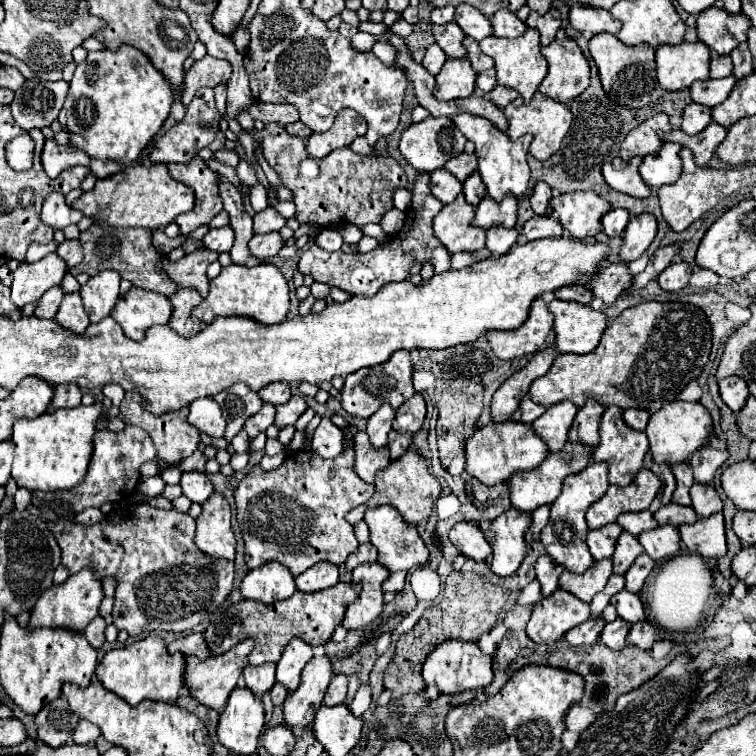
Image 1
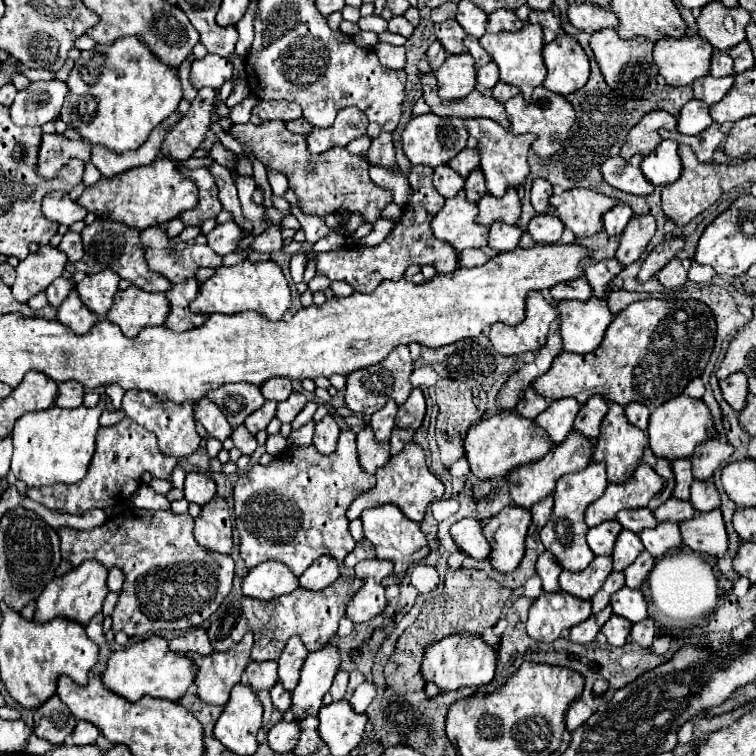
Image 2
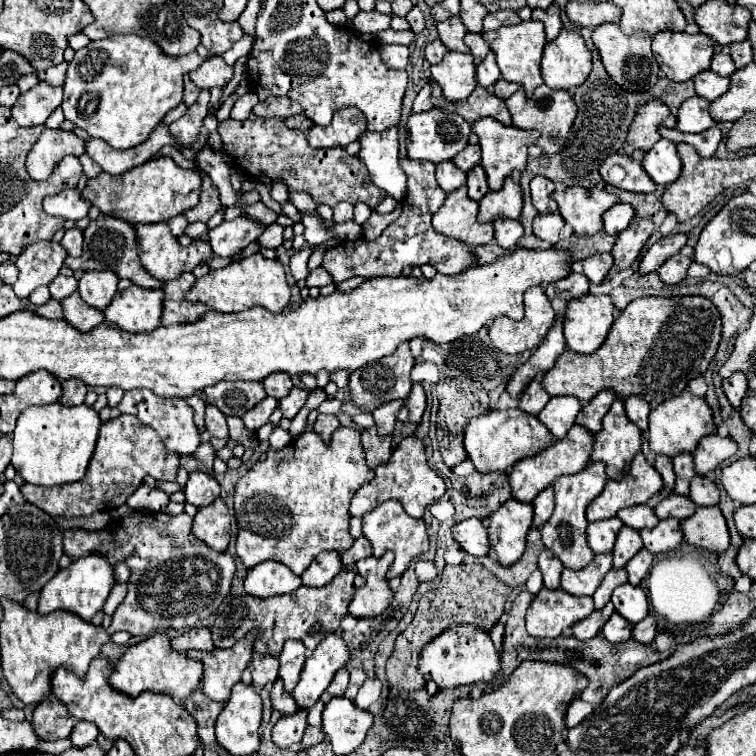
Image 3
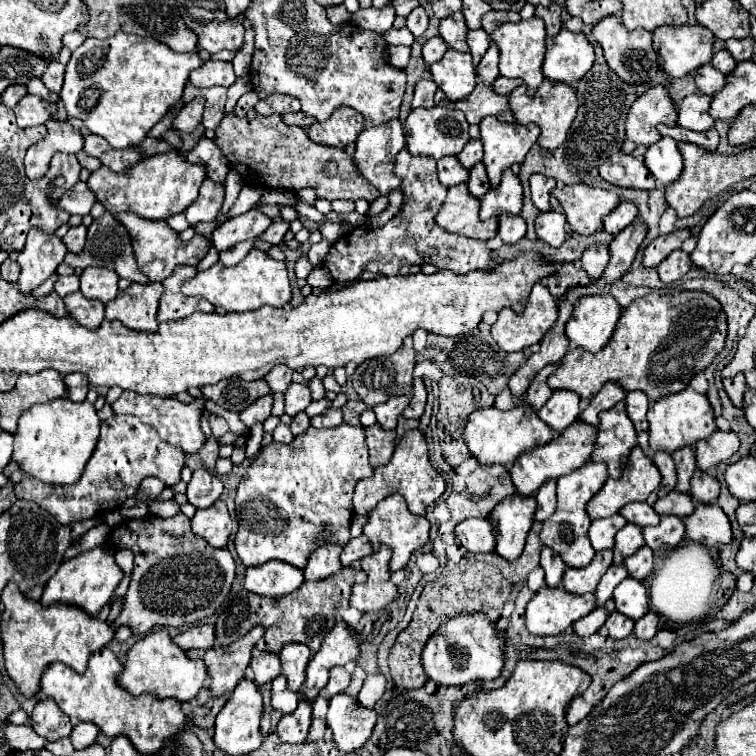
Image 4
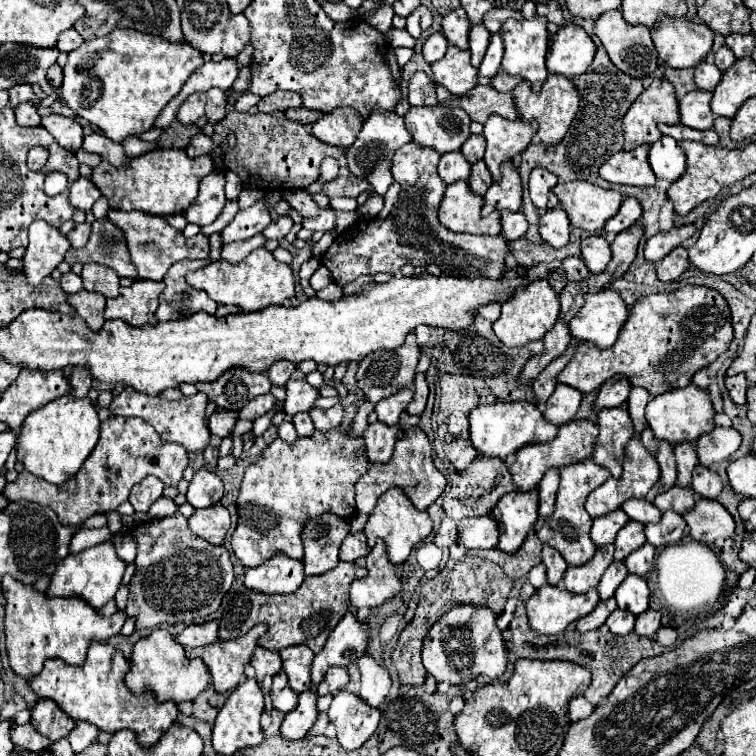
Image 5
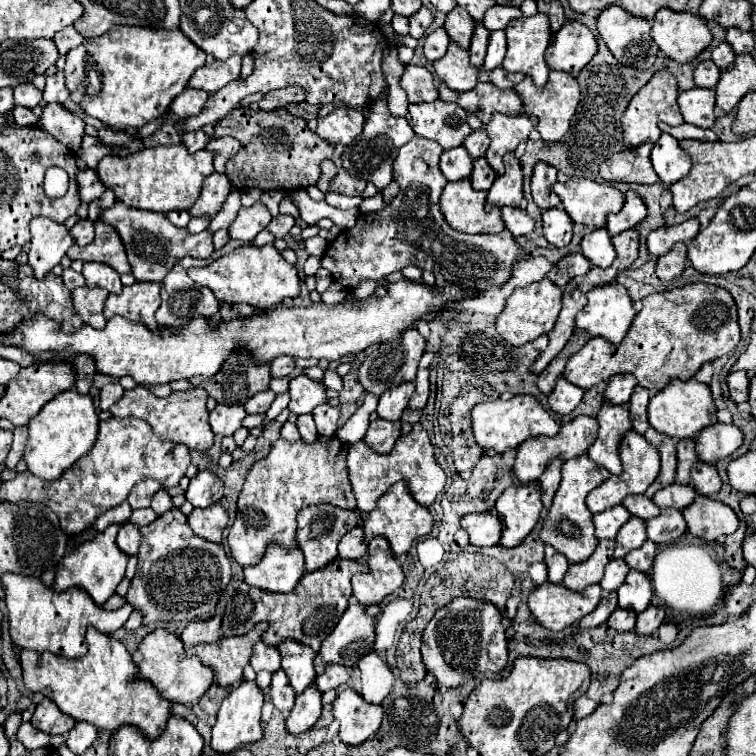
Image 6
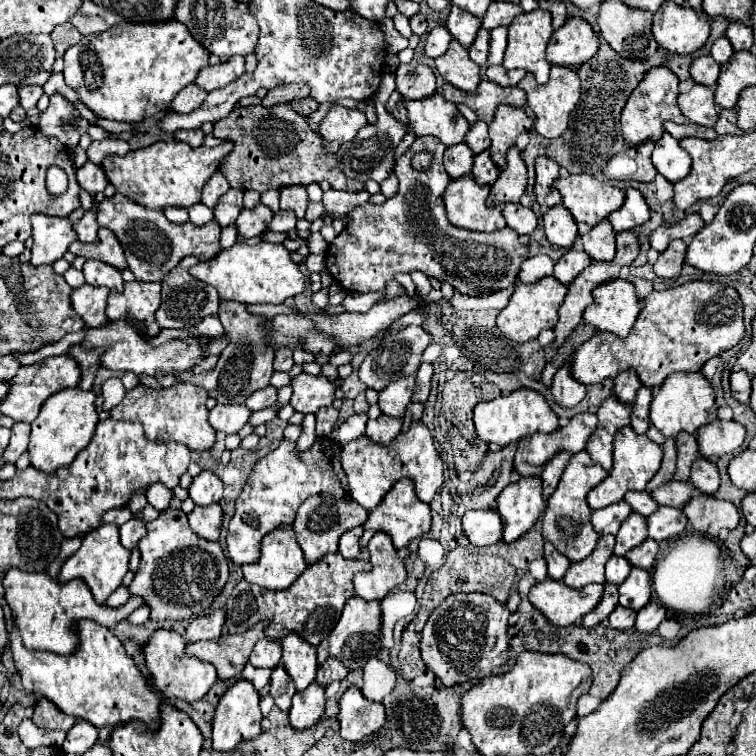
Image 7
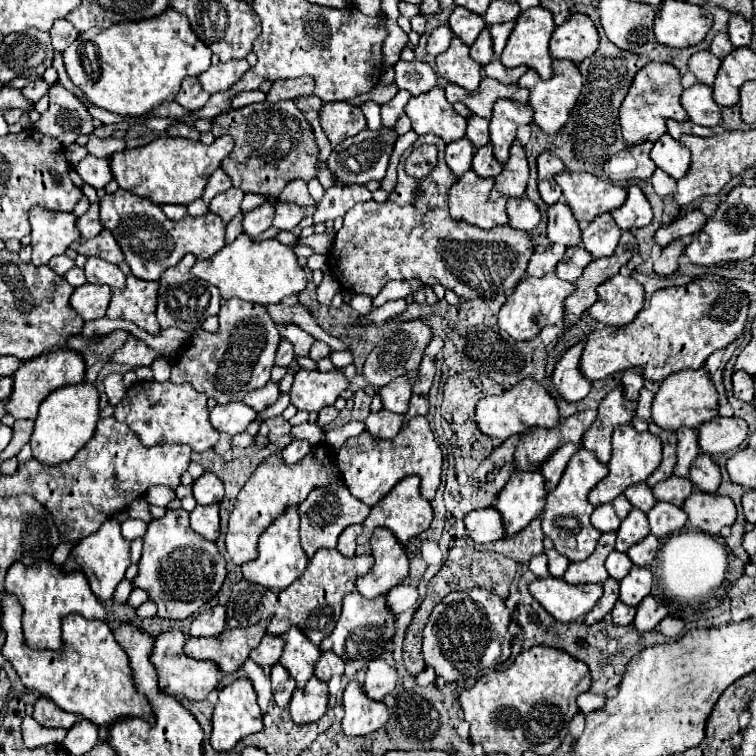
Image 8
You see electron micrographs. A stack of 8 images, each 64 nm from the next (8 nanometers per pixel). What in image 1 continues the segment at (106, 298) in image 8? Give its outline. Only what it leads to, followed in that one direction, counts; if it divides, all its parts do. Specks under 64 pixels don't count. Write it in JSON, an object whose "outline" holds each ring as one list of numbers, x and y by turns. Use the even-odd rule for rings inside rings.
{"outline":[[72,292,72,294,64,296,64,300,60,304,60,310,56,314,56,322,62,328,68,328,76,334,82,334,90,326,88,314,84,312,84,306,82,306,82,300,80,300,78,292]]}

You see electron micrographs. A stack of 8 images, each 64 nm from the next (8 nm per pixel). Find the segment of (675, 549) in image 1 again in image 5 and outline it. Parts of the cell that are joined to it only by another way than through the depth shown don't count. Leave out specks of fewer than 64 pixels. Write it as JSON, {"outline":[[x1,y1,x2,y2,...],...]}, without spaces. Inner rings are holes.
{"outline":[[666,510,662,514,660,522,646,524,644,532,646,532,646,538,652,546,662,548,662,546,668,546,668,544,676,544,684,536,684,530,686,530,684,518,678,512]]}

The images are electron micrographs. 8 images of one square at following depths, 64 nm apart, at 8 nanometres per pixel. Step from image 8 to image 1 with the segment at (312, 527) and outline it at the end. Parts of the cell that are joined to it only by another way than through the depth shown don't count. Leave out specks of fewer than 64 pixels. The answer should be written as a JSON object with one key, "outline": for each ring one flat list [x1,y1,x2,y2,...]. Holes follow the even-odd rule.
{"outline":[[322,560,296,578,296,588,302,592,318,592,334,586,336,582,338,582,338,566,328,560]]}

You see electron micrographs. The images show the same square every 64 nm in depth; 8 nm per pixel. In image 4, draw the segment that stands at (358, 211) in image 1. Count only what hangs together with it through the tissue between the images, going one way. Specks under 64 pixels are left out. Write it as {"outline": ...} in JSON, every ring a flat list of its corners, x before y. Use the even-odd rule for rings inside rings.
{"outline":[[226,114,214,132,218,148,224,152,230,166,242,176,244,184,248,186,256,186,260,190,284,188,290,192,298,192,302,188,312,186,316,188,318,198,326,198,330,202,336,198,346,200,364,198,372,202,380,196,376,188,372,188,372,184,368,184,368,180,364,180,356,172,350,154,346,154,342,148,314,144,300,126,284,124,280,114,254,116,252,120,246,116,240,118,236,114],[328,160,338,162,338,174,332,178,328,178,322,172]]}

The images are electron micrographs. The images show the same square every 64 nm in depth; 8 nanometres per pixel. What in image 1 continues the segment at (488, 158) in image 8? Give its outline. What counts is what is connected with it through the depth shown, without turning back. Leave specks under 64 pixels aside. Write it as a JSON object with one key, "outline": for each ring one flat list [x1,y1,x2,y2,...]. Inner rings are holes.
{"outline":[[478,172,468,176,468,180,464,182,464,196,472,206,478,206,478,202,486,196,486,186,484,186]]}

